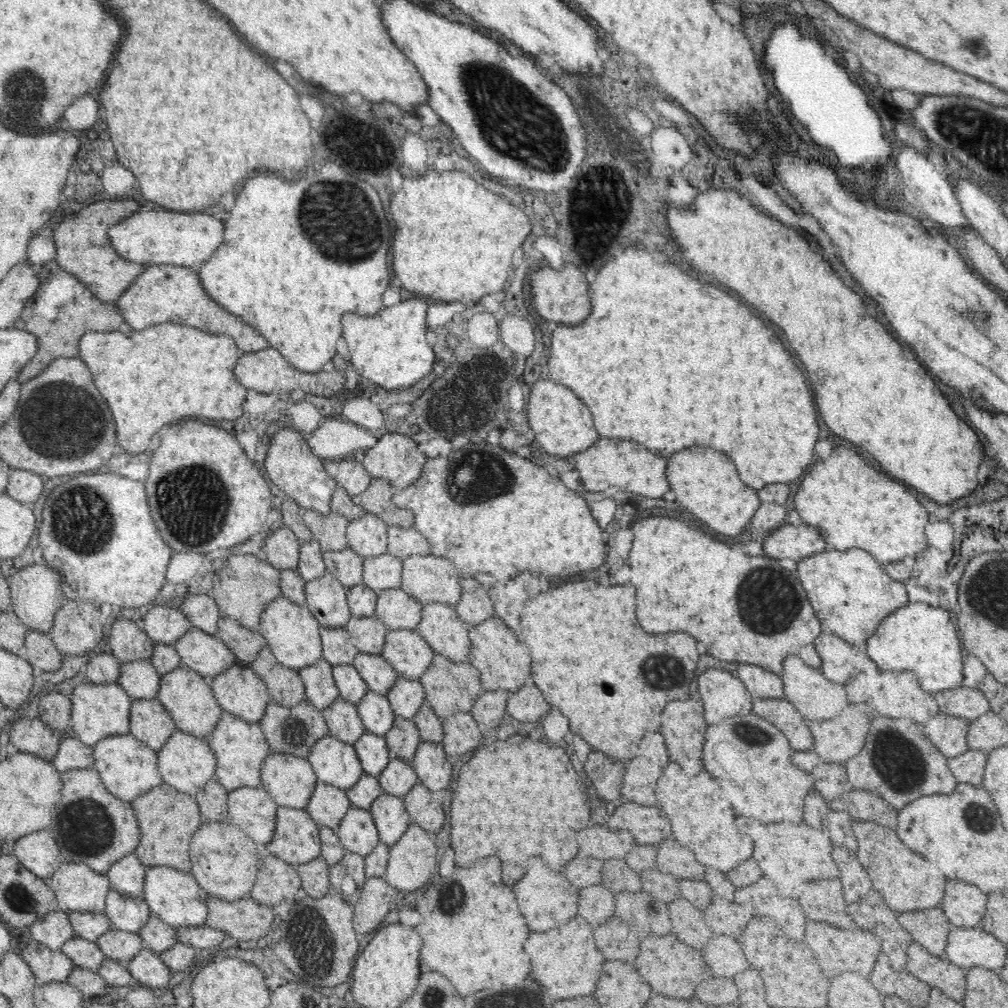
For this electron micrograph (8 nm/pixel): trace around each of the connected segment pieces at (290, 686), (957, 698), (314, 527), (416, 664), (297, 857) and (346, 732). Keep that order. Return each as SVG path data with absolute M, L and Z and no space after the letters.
M270 647L262 648L258 658L249 663L249 668L264 680L272 702L287 706L307 701L300 673L278 661Z
M960 686L956 689L934 694L939 710L972 722L978 716L990 711L990 703L977 688Z
M312 509L299 510L300 518L308 530L312 531L313 539L320 543L320 547L324 551L342 551L349 547L348 539L346 538L346 526L350 520L338 513L318 513Z
M388 630L380 653L398 674L418 680L430 666L436 652L416 630Z
M277 807L274 836L266 847L293 866L308 863L320 857L319 827L305 809Z
M338 698L321 711L329 735L340 741L353 745L367 732L354 703Z

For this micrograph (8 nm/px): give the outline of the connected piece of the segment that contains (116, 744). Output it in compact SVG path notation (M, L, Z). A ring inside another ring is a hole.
M132 733L103 738L92 746L93 768L100 773L104 785L112 795L123 801L134 800L163 782L158 770L157 751L152 750Z

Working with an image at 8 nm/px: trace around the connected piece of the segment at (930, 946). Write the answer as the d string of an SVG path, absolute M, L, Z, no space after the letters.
M928 908L896 914L896 919L910 933L914 943L920 944L936 957L945 956L944 948L951 932L952 924L941 908Z

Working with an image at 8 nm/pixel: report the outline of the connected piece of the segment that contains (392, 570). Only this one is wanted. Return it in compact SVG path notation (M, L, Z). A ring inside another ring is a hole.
M391 553L366 558L363 560L362 577L364 584L376 593L401 588L402 586L402 560Z

